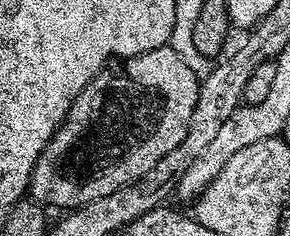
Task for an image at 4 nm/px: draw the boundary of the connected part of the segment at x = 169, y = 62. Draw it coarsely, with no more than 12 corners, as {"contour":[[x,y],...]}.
{"contour":[[170,45],[104,69],[34,162],[29,194],[83,207],[190,128],[200,75]]}

